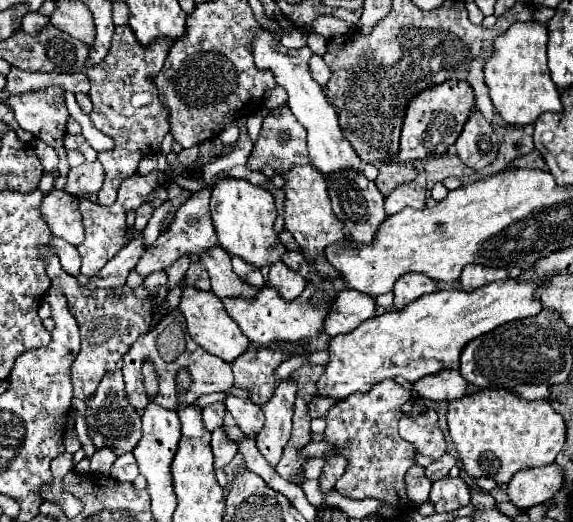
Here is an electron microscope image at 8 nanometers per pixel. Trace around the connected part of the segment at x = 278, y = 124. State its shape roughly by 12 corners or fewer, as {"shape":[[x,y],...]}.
{"shape":[[289,107],[273,109],[249,169],[277,175],[309,165],[305,127]]}

